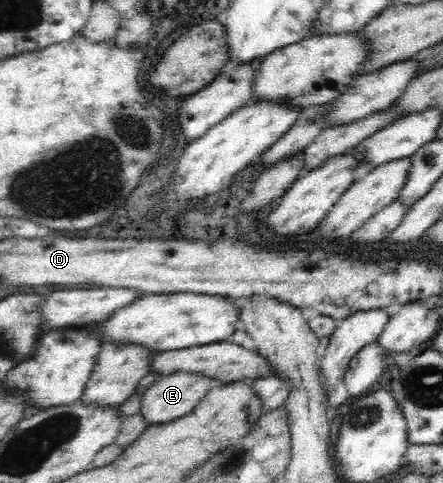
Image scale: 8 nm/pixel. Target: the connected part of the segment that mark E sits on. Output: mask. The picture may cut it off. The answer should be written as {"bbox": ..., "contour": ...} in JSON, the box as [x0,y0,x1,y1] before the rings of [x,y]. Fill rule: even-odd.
{"bbox":[140,371,215,424],"contour":[[[178,371],[161,375],[141,395],[140,411],[148,424],[164,424],[186,416],[195,406],[198,406],[210,389],[215,385],[213,380],[202,373]]]}

